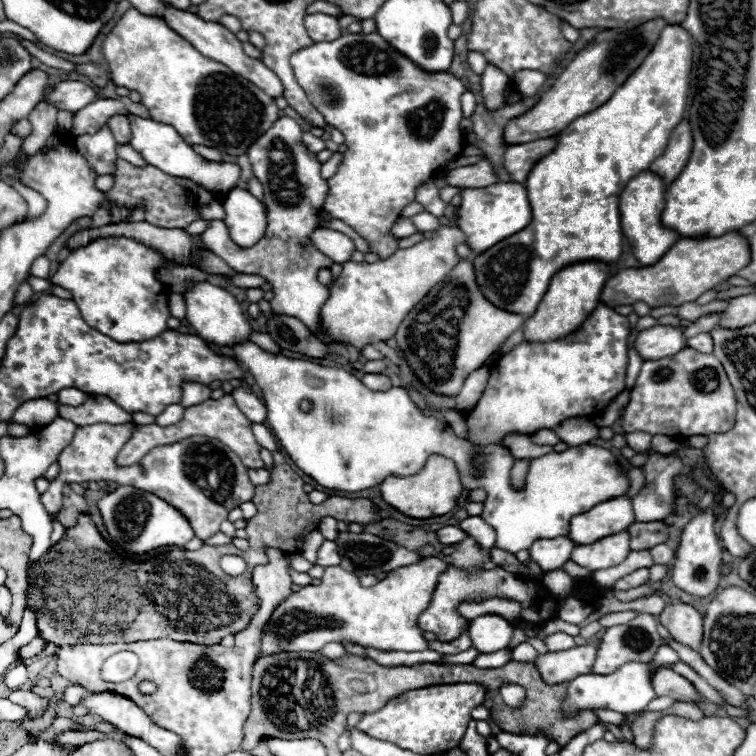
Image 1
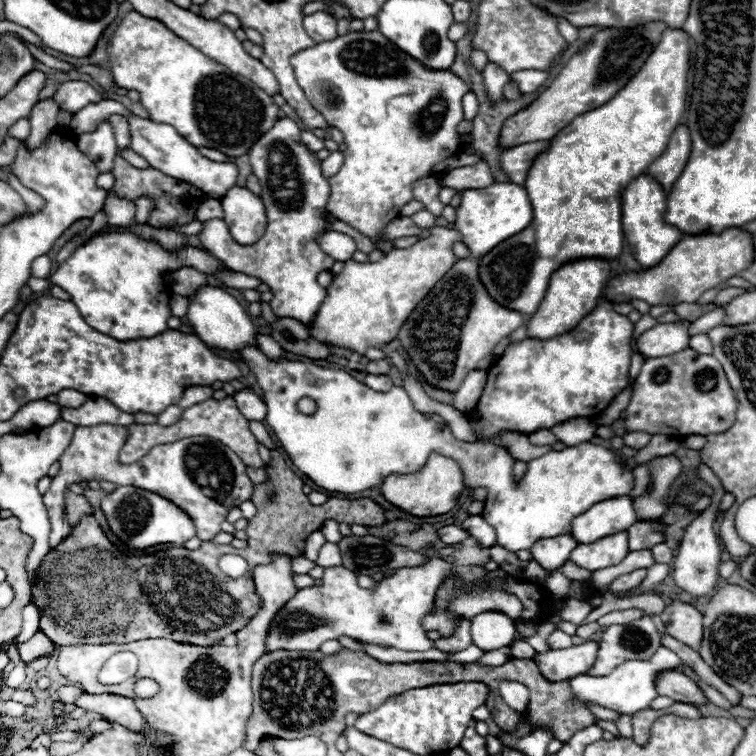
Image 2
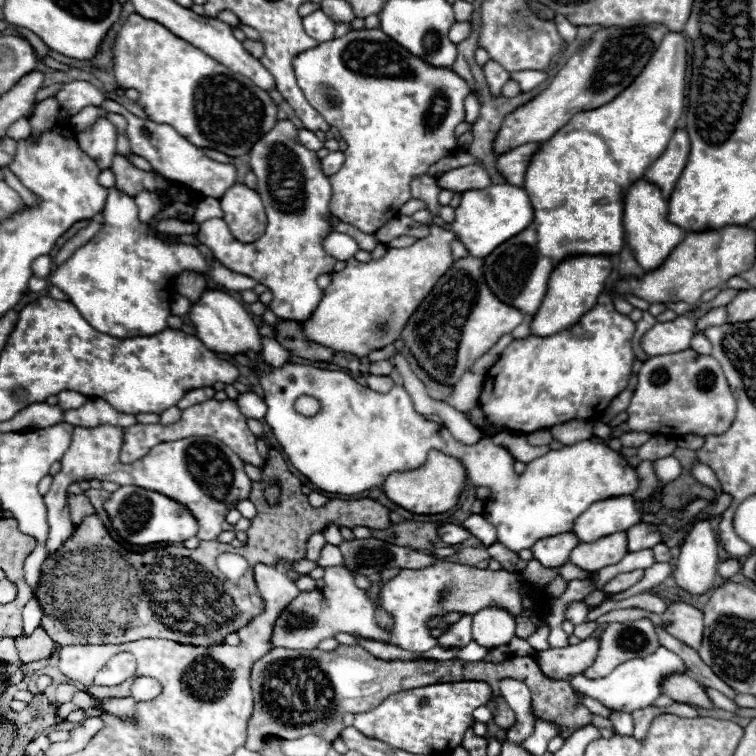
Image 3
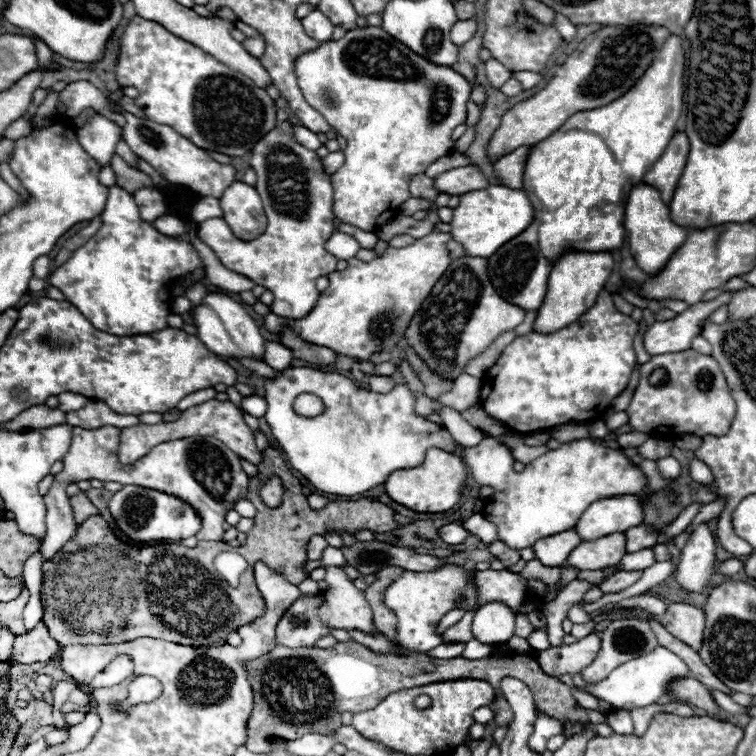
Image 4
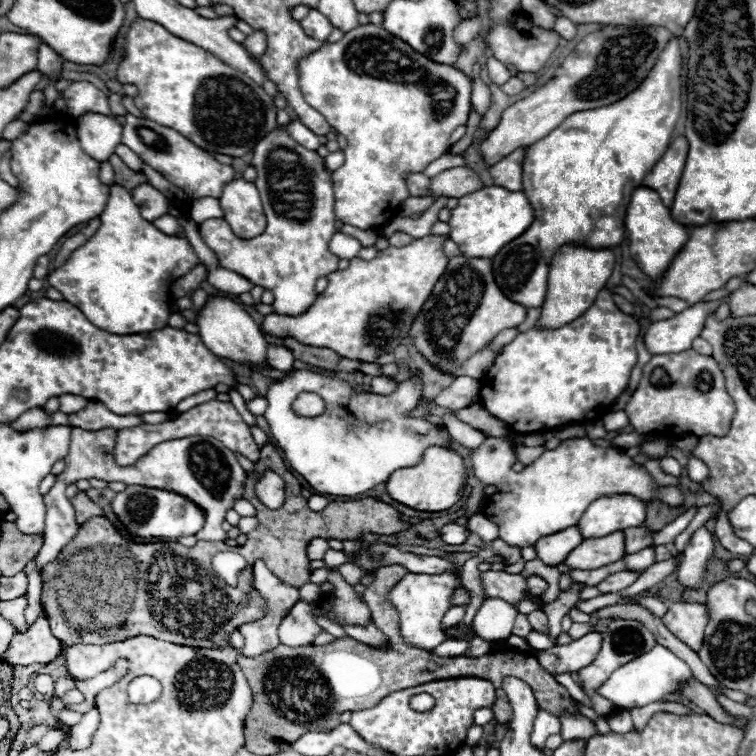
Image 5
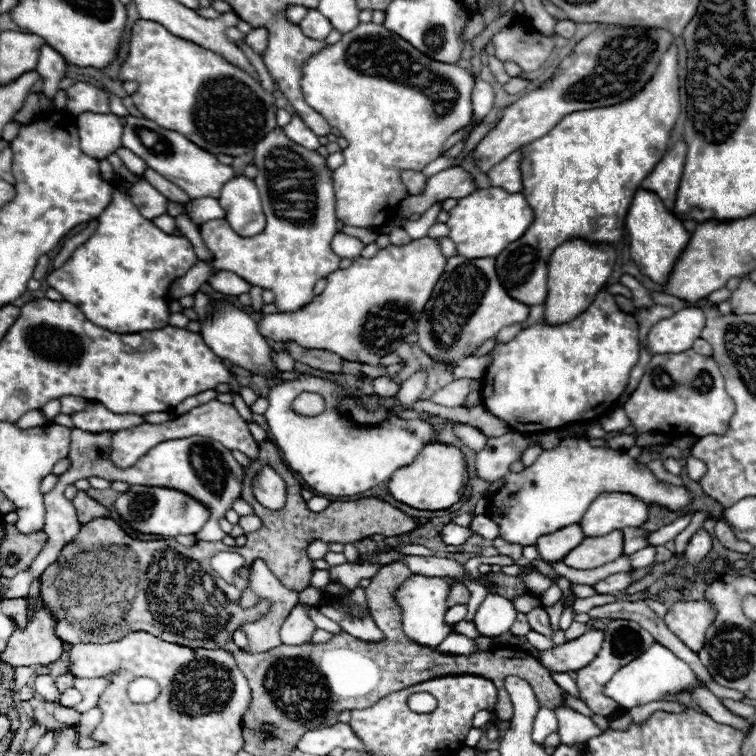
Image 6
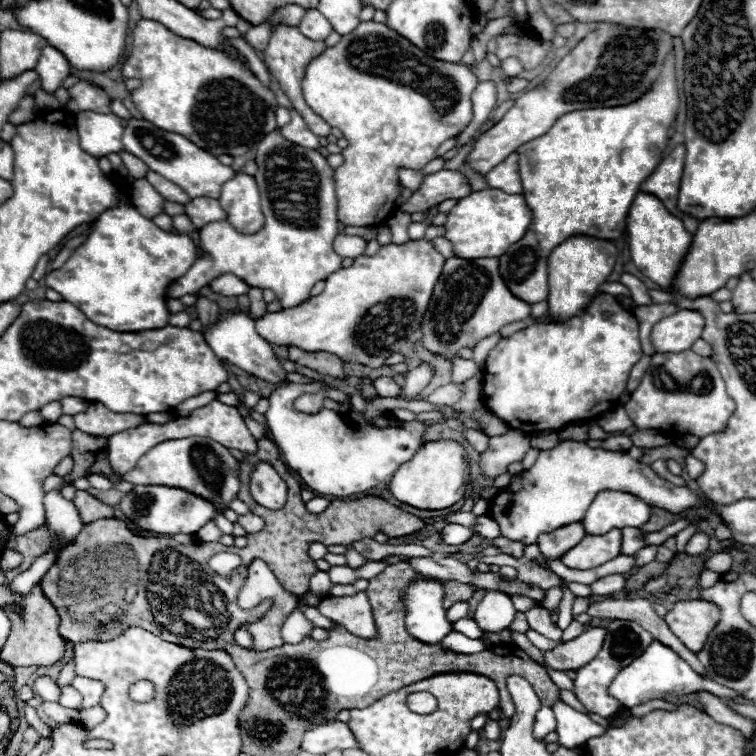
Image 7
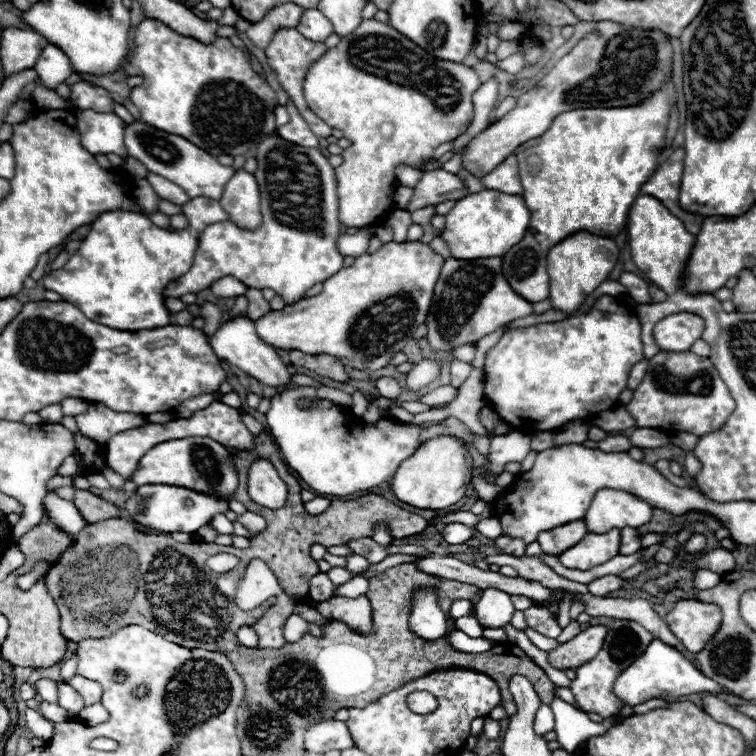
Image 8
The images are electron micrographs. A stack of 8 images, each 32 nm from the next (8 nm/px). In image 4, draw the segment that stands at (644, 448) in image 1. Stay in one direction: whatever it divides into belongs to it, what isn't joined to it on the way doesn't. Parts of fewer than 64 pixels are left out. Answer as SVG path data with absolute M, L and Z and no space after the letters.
M628 432L628 434L618 436L616 440L618 440L618 444L620 444L622 448L630 448L630 446L638 448L638 446L644 444L644 440L648 440L648 438L650 438L650 436L644 434L644 432Z

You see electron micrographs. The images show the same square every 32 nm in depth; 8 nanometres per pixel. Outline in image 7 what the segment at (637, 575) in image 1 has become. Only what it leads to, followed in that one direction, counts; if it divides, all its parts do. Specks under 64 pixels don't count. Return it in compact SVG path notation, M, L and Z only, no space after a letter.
M612 574L612 576L606 576L606 578L590 584L590 588L592 588L592 594L596 594L596 596L608 596L608 594L624 590L626 582L628 582L628 578L624 574Z

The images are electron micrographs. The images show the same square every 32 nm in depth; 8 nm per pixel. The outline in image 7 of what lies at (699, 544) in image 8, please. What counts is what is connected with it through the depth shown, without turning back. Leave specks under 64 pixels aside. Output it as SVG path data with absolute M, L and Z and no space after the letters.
M696 532L696 534L690 538L690 542L686 544L686 554L688 554L690 558L700 558L700 556L706 554L708 544L710 544L710 538L708 538L704 532Z

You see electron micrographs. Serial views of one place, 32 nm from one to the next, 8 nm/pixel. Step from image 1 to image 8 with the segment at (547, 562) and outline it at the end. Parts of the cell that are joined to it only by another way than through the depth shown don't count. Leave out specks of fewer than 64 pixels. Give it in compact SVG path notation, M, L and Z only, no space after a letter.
M584 520L570 522L568 526L558 526L556 530L550 530L550 532L540 532L538 544L544 554L558 556L564 550L572 548L574 544L578 544L586 534L588 534L588 530L586 530Z

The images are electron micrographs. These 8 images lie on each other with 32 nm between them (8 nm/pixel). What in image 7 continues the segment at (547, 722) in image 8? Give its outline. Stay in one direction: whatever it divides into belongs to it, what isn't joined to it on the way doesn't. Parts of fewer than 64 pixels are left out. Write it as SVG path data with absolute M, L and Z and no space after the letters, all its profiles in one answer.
M542 706L536 714L536 722L534 722L534 736L536 740L544 740L546 734L554 732L556 730L556 718L554 718L554 712L546 706Z

